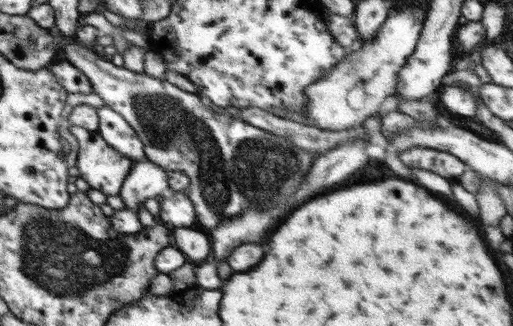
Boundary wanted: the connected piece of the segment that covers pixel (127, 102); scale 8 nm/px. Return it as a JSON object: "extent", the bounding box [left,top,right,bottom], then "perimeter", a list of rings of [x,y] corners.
{"extent":[50,29,314,232],"perimeter":[[[50,29],[54,34],[56,45],[66,54],[66,59],[81,69],[92,82],[95,93],[115,112],[121,113],[126,121],[136,130],[145,145],[147,159],[160,164],[167,171],[181,171],[192,179],[192,185],[184,194],[194,201],[198,214],[198,227],[207,232],[216,230],[224,222],[240,217],[244,211],[266,211],[276,207],[278,201],[296,193],[304,183],[306,175],[312,169],[314,153],[304,151],[287,137],[278,137],[265,129],[242,121],[240,117],[216,113],[200,101],[200,93],[189,93],[178,89],[168,81],[160,80],[146,73],[136,73],[123,66],[116,66],[110,59],[99,57],[91,49],[78,41],[68,41],[58,29]]]}

